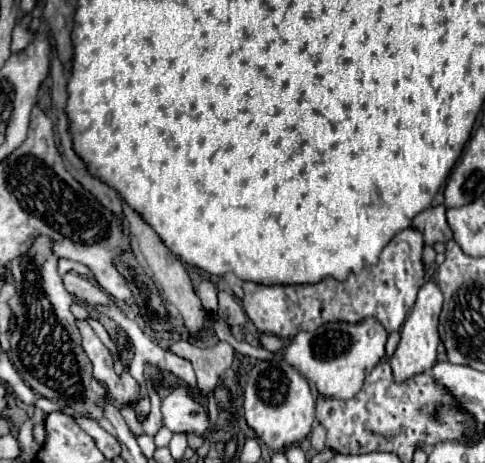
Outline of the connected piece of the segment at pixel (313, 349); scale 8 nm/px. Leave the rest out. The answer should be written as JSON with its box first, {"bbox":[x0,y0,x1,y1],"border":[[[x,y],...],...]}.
{"bbox":[284,317,388,399],"border":[[[366,317],[358,323],[334,321],[322,325],[314,333],[298,333],[294,341],[286,347],[284,361],[298,369],[306,379],[310,379],[318,393],[336,399],[352,399],[360,391],[364,377],[384,359],[386,339],[388,333],[384,325],[374,317]]]}

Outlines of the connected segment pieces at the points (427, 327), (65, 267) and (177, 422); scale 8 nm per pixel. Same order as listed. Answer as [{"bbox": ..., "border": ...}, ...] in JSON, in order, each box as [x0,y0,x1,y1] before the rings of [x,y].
[{"bbox":[390,281,442,383],"border":[[[428,281],[420,287],[418,291],[418,299],[414,309],[410,311],[410,315],[406,317],[402,329],[400,329],[400,343],[390,359],[392,365],[392,377],[394,383],[404,383],[408,379],[412,379],[414,375],[426,373],[436,365],[436,347],[438,347],[438,317],[442,311],[442,293],[438,289],[436,283]]]},{"bbox":[58,259,84,275],"border":[[[59,259],[58,261],[59,274],[64,275],[69,271],[75,271],[78,272],[78,274],[80,275],[84,275],[84,265],[67,259]]]},{"bbox":[162,387,210,437],"border":[[[174,387],[168,397],[162,399],[164,427],[172,433],[190,433],[204,437],[210,429],[208,409],[190,387]]]}]

